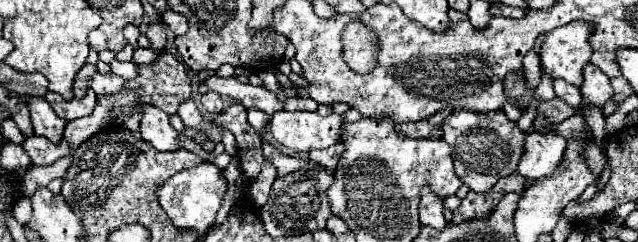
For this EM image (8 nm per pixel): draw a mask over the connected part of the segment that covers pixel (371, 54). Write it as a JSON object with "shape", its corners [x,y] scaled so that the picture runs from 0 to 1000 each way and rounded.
{"shape":[[[547,91],[538,132],[538,231],[556,298],[582,298],[588,248],[588,140],[569,91]]]}

